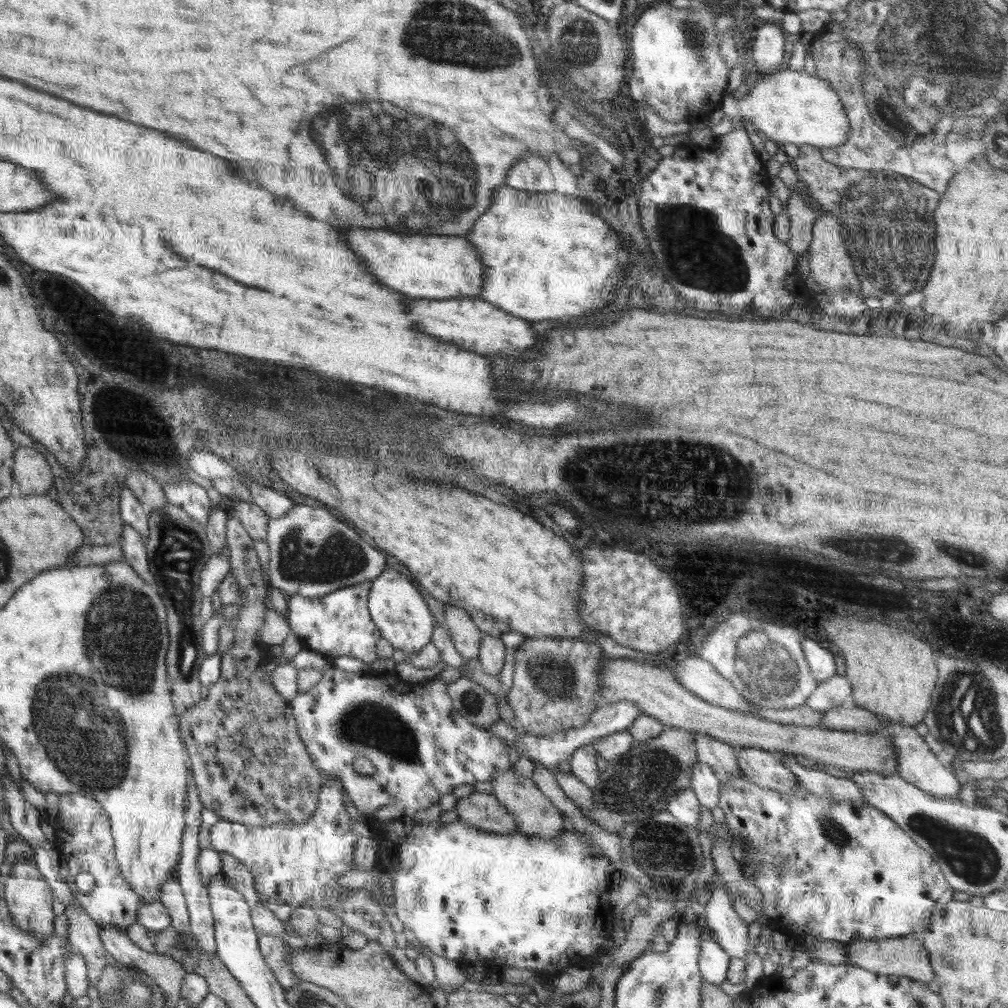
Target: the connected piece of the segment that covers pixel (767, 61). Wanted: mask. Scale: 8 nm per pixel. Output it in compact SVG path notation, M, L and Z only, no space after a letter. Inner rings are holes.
M771 22L759 25L756 37L749 44L751 67L762 73L773 73L784 67L785 40L781 25Z

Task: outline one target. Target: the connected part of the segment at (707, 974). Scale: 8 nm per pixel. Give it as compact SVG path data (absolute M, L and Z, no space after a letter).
M703 923L702 943L698 953L699 973L704 982L720 985L727 981L731 957L716 943L713 931Z

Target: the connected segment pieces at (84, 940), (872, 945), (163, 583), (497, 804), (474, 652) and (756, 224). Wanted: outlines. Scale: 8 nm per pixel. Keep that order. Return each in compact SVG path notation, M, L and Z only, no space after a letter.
M68 906L65 908L65 916L69 921L67 940L74 950L78 950L84 956L87 966L88 980L96 986L102 970L108 965L124 968L116 958L106 952L99 938L100 927L82 909L82 906Z
M906 935L892 939L875 939L870 941L852 941L844 944L846 964L865 968L878 974L895 974L905 976L927 985L935 980L935 974L929 960L929 954L923 946L920 935Z
M166 500L165 507L147 512L148 544L145 548L148 556L150 574L155 580L155 589L164 600L167 612L167 627L169 632L169 649L167 652L167 675L170 678L171 692L174 692L183 708L194 707L200 700L199 671L206 659L202 648L202 633L206 623L200 616L203 594L199 587L200 575L212 556L212 549L207 540L206 529L193 521L181 508L175 507Z
M475 791L458 798L455 809L460 822L480 830L493 833L517 831L514 817L494 795Z
M445 605L444 618L455 648L464 663L468 663L473 658L478 659L483 634L470 615L464 609Z
M745 126L724 134L716 150L694 142L683 143L676 147L672 156L660 159L641 181L642 192L638 199L641 227L656 266L676 292L684 294L686 290L686 298L696 298L694 306L698 310L720 310L730 316L746 312L760 316L772 316L774 312L790 314L798 291L804 286L798 274L795 252L774 236L775 215L769 209L767 188L770 175L754 147L752 132Z

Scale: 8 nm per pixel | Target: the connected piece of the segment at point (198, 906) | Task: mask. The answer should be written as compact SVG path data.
M189 781L190 787L188 787L188 800L190 805L188 806L187 812L187 830L186 834L183 836L183 854L180 855L180 864L177 866L177 880L181 887L184 898L186 899L188 915L190 918L190 932L198 944L198 948L208 954L208 956L216 956L217 949L215 946L215 929L213 922L213 913L211 912L211 907L209 904L209 897L207 894L207 887L202 885L200 881L200 873L196 868L196 861L200 848L198 847L198 833L201 827L201 812L204 808L203 804L200 802L197 788L195 787L195 781Z

